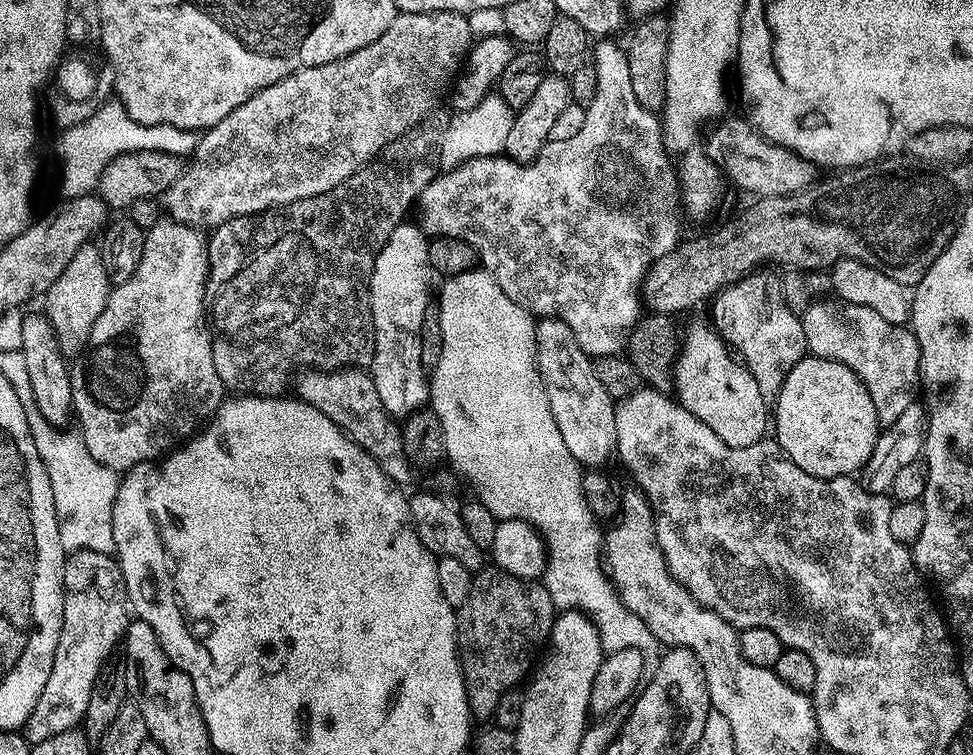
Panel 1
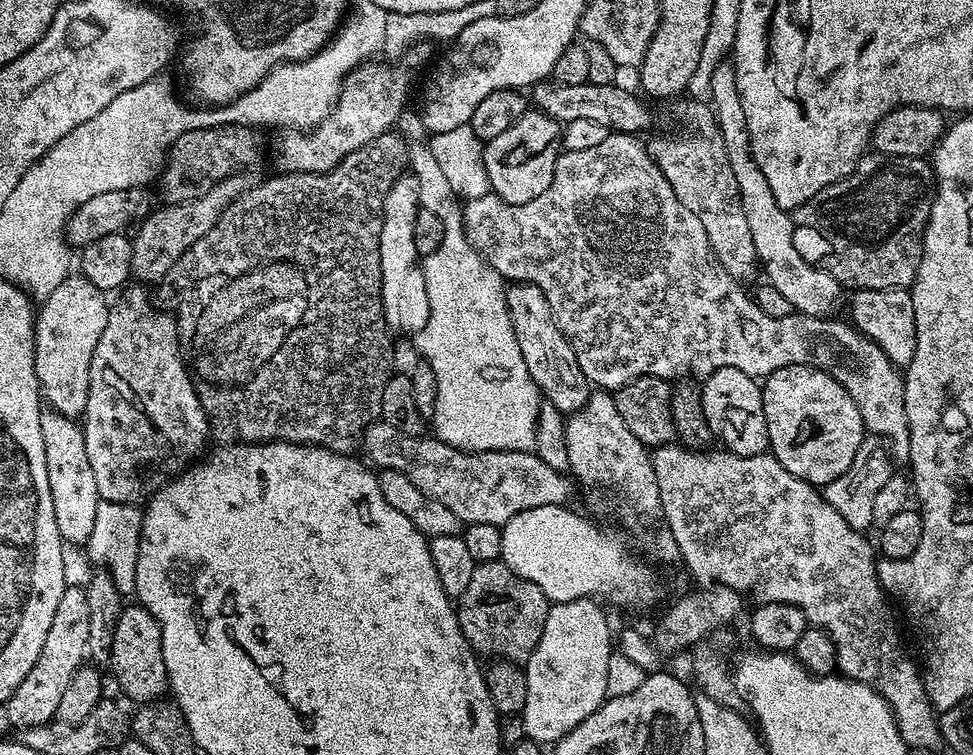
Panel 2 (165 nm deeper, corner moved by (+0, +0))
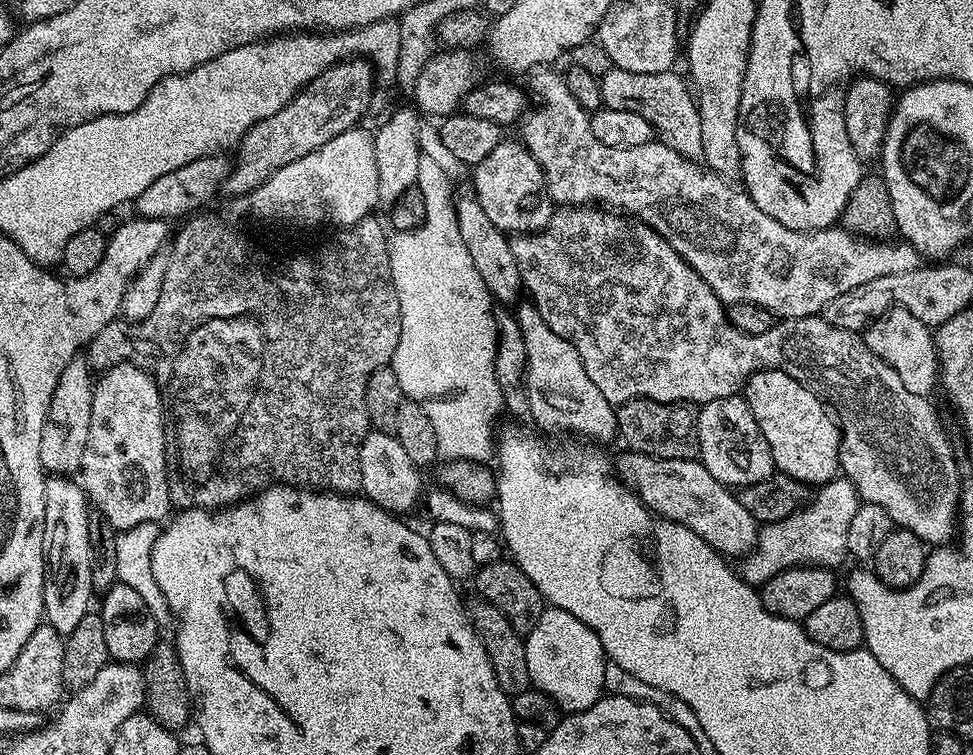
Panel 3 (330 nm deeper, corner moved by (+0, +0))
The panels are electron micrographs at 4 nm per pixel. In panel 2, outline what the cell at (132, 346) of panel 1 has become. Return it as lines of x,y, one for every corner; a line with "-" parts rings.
129,287
123,293
123,295
125,294
124,304
113,303
111,305
106,330
102,330
102,338
98,338
98,346
94,346
94,354
90,358
90,394
86,398
82,427
84,429
84,441
86,442
86,458
90,458
90,467
94,469
94,482
98,482
100,499
140,506
151,498
163,484
175,480
185,468
189,467
201,455
200,447
203,446
204,439
206,441
209,439
210,429
208,415
202,410
202,402
198,398
196,387
192,385
191,375
180,350
180,335
176,329
175,319
169,313
167,316
166,313
151,308
148,305
148,296
143,292
143,290
145,291
143,287
140,287
141,289
131,288

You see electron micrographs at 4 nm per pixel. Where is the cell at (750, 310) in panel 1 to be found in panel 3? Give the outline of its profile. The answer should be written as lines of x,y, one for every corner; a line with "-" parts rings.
612,67
605,76
599,77
600,103
605,108
628,108
634,114
642,114
642,118
652,123
652,131
659,143
668,144
677,152
696,154
700,152
700,111
689,81
683,75
676,75
675,71
634,74
630,70

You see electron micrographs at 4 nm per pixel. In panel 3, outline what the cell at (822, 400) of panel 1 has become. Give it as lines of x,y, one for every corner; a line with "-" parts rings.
763,368
746,381
742,395
783,475
809,486
823,486
840,472
840,425
829,405
810,389
790,378
790,374

